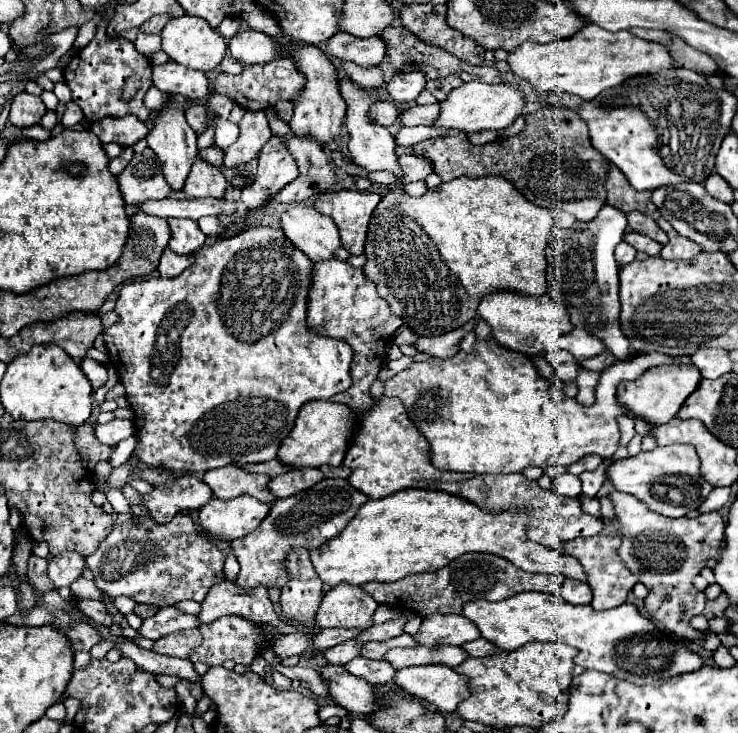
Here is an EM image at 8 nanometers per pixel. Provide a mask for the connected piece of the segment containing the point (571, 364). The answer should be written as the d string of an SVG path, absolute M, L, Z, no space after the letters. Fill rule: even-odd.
M558 349L558 351L546 353L544 357L546 357L546 361L554 367L556 375L560 377L560 381L562 381L562 383L574 383L574 381L576 381L578 365L576 365L574 357L572 357L568 351Z

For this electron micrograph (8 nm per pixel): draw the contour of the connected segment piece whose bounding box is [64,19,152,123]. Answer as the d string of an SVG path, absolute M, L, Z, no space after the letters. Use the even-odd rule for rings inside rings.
M104 19L98 25L96 37L82 51L78 51L64 69L64 81L72 91L72 101L76 105L80 105L86 121L90 121L90 123L102 121L102 117L124 117L128 113L136 115L140 121L148 121L152 115L152 109L148 109L144 105L144 95L152 87L152 65L144 55L140 55L136 51L134 43L130 43L122 37L110 39L106 35L106 25L108 25L108 21ZM130 75L140 75L142 89L136 93L134 101L124 103L124 101L120 101L120 95L122 95L122 87Z

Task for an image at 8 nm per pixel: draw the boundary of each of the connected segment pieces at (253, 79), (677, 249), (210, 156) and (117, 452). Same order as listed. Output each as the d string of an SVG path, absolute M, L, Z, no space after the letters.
M288 57L274 59L270 63L260 63L260 65L248 65L240 75L228 75L228 73L218 73L212 81L212 89L220 95L230 97L236 101L242 109L246 111L264 111L274 107L282 99L292 99L294 93L298 93L304 87L304 77L296 69L294 61Z
M658 219L658 225L666 231L668 235L668 243L662 249L662 257L664 259L692 259L694 255L698 255L702 251L702 247L698 247L694 241L682 237L676 233L676 229L666 221L666 219Z
M210 145L210 147L206 147L206 149L200 149L200 153L198 153L204 161L208 161L208 163L212 163L214 167L222 167L222 157L224 157L224 151L220 149L220 147L216 147L216 145Z
M133 435L128 438L127 442L120 442L116 445L112 457L110 457L110 463L113 468L121 466L129 459L136 447L136 443L136 436Z

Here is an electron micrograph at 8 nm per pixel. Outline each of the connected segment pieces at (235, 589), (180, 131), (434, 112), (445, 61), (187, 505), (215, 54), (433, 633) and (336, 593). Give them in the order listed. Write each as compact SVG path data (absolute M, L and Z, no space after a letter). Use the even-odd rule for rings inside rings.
M228 579L214 585L214 589L210 589L210 593L206 595L206 601L202 603L198 621L212 623L224 615L240 615L254 623L270 623L282 633L298 631L296 625L276 615L268 599L268 589L264 585L258 585L254 589L242 589Z
M174 95L172 101L154 117L154 129L148 133L146 141L148 141L148 147L156 153L156 157L160 159L162 163L162 169L164 169L164 179L166 183L174 189L174 191L180 191L188 173L190 173L190 167L192 167L192 161L198 153L198 147L196 147L196 133L192 131L192 127L186 123L186 117L184 117L184 111L186 107L190 105L190 101L186 97L180 97L180 95Z
M438 103L434 105L410 105L402 111L402 121L398 121L404 127L416 127L416 125L432 125L432 121L438 117Z
M398 23L386 27L380 37L384 39L384 43L388 45L388 59L390 59L390 67L396 73L408 73L408 71L422 71L428 79L440 79L440 77L448 77L448 75L458 75L462 81L482 81L482 83L502 83L502 75L496 67L488 67L488 65L468 65L464 61L460 61L458 57L450 55L444 49L432 47L424 41L420 41L418 37L414 37L414 33L410 33L408 29L400 27Z
M146 467L140 477L148 481L154 489L142 497L142 505L148 509L150 517L156 523L170 523L178 513L182 511L198 511L202 505L206 505L212 499L210 487L200 479L200 475L186 473L186 475L174 475L168 469L158 469L158 467Z
M184 15L184 17L176 17L170 19L166 23L166 27L162 29L162 51L176 63L188 67L188 69L196 69L196 71L212 71L216 69L224 55L226 55L226 39L212 29L206 21L194 17L194 15Z
M440 613L434 617L426 617L418 633L414 635L416 643L422 647L462 645L478 637L480 637L478 629L464 615L440 615Z
M338 585L322 597L322 603L316 611L318 627L344 627L366 631L374 625L372 615L378 603L366 595L360 587Z

